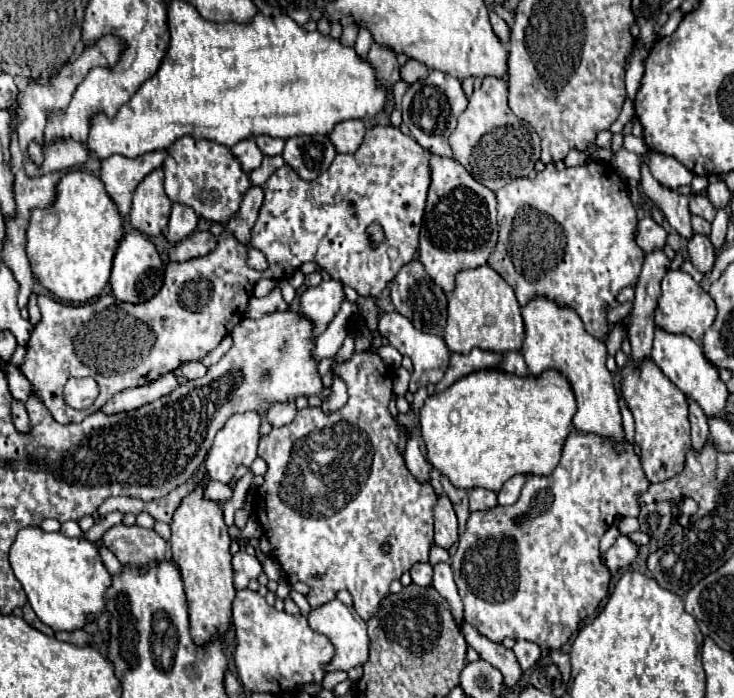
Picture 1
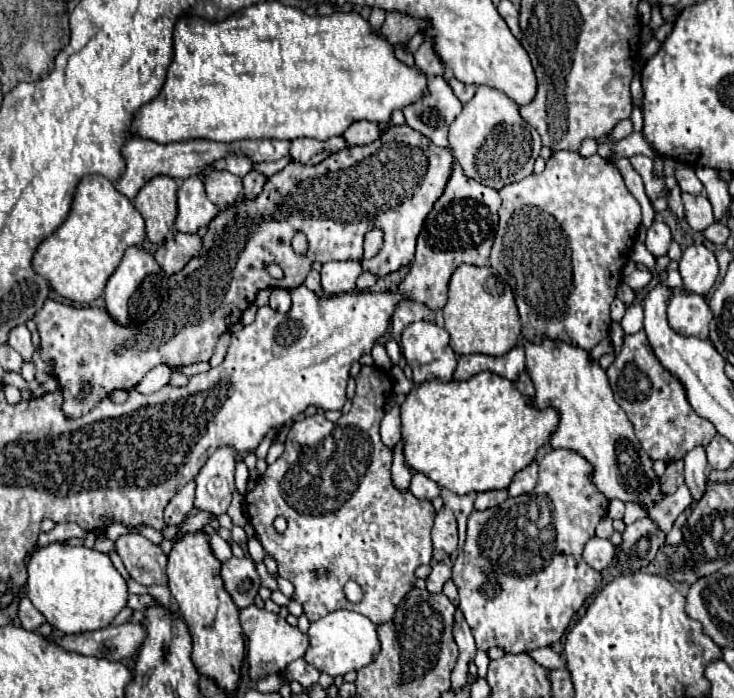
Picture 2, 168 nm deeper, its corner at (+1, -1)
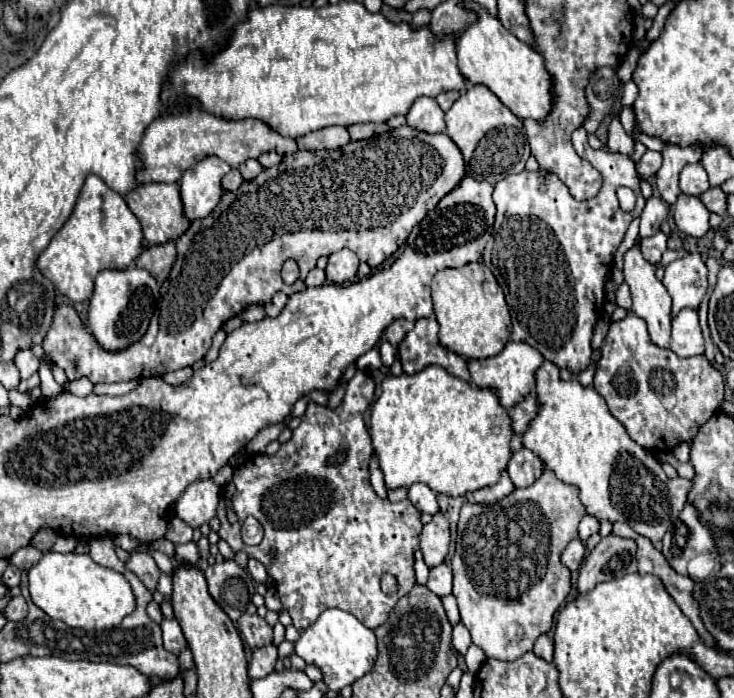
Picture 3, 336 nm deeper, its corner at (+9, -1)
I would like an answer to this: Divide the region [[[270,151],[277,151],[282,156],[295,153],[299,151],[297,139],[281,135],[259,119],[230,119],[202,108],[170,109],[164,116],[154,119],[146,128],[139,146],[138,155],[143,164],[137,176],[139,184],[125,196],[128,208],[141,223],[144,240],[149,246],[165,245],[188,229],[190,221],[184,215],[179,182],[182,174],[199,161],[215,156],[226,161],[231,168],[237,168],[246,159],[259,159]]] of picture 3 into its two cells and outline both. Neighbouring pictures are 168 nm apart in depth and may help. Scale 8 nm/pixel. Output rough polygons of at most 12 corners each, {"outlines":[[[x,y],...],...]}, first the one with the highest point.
{"outlines":[[[170,109],[144,132],[139,184],[180,182],[205,157],[231,168],[297,139],[259,119]],[[179,182],[138,184],[125,201],[149,246],[190,226]]]}

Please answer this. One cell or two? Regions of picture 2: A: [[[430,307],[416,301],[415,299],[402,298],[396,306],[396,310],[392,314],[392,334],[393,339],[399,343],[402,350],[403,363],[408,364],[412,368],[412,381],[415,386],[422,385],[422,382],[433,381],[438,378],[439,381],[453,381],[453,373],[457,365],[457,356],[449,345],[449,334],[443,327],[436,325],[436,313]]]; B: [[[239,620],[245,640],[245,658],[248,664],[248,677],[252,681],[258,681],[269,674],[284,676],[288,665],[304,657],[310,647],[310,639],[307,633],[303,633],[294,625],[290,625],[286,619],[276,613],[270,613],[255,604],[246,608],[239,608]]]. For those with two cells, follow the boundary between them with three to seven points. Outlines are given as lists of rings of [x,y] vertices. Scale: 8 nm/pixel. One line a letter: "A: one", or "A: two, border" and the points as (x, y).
A: two, border (434, 323), (426, 320), (410, 322), (400, 332), (399, 342)
B: one

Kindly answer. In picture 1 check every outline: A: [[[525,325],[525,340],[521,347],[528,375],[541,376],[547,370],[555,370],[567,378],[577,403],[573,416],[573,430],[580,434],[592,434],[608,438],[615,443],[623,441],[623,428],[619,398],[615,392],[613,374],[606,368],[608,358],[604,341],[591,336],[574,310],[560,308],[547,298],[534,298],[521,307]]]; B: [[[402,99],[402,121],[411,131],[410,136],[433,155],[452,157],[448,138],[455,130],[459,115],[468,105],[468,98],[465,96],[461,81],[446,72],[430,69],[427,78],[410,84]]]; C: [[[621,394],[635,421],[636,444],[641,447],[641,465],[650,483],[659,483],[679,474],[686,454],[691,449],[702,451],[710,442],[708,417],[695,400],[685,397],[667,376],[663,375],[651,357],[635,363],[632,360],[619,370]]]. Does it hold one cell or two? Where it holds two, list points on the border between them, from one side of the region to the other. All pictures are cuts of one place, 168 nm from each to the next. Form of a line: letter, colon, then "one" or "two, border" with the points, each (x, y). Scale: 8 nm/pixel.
A: one
B: one
C: two, border (687, 397), (687, 417), (692, 448)

